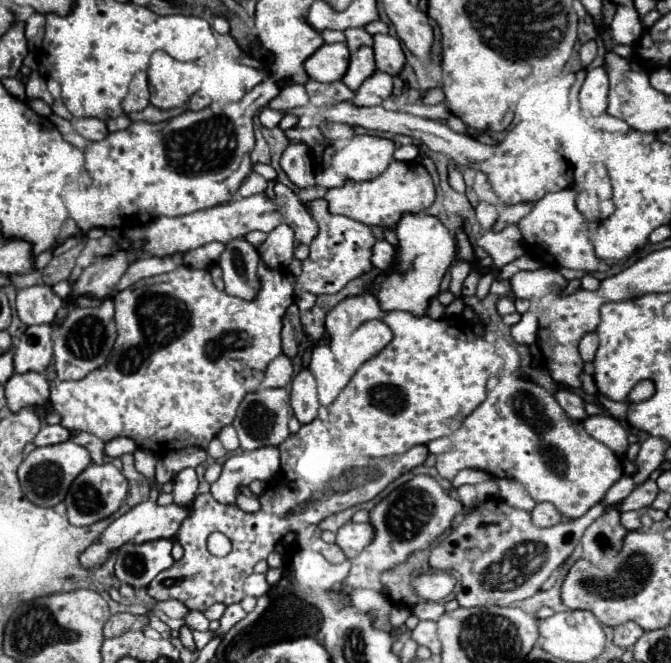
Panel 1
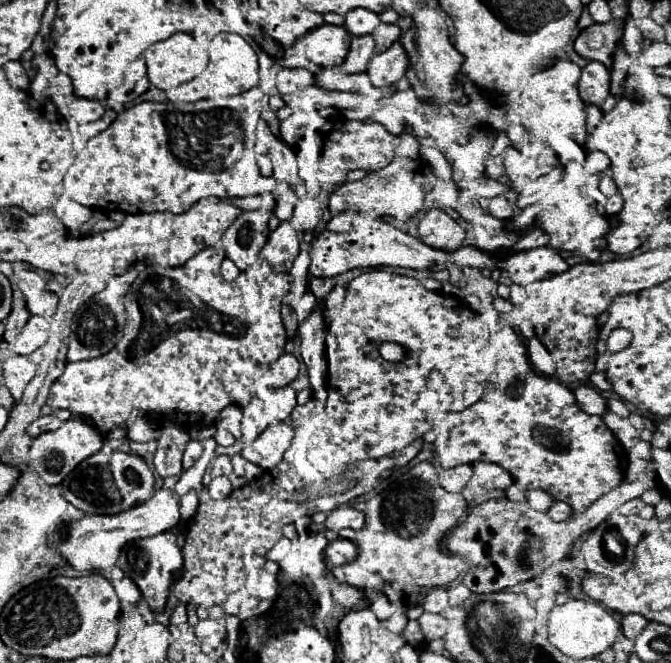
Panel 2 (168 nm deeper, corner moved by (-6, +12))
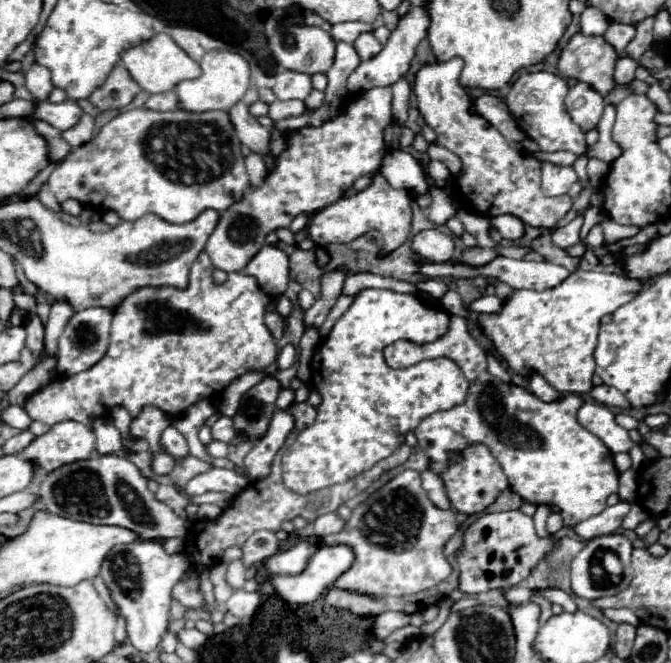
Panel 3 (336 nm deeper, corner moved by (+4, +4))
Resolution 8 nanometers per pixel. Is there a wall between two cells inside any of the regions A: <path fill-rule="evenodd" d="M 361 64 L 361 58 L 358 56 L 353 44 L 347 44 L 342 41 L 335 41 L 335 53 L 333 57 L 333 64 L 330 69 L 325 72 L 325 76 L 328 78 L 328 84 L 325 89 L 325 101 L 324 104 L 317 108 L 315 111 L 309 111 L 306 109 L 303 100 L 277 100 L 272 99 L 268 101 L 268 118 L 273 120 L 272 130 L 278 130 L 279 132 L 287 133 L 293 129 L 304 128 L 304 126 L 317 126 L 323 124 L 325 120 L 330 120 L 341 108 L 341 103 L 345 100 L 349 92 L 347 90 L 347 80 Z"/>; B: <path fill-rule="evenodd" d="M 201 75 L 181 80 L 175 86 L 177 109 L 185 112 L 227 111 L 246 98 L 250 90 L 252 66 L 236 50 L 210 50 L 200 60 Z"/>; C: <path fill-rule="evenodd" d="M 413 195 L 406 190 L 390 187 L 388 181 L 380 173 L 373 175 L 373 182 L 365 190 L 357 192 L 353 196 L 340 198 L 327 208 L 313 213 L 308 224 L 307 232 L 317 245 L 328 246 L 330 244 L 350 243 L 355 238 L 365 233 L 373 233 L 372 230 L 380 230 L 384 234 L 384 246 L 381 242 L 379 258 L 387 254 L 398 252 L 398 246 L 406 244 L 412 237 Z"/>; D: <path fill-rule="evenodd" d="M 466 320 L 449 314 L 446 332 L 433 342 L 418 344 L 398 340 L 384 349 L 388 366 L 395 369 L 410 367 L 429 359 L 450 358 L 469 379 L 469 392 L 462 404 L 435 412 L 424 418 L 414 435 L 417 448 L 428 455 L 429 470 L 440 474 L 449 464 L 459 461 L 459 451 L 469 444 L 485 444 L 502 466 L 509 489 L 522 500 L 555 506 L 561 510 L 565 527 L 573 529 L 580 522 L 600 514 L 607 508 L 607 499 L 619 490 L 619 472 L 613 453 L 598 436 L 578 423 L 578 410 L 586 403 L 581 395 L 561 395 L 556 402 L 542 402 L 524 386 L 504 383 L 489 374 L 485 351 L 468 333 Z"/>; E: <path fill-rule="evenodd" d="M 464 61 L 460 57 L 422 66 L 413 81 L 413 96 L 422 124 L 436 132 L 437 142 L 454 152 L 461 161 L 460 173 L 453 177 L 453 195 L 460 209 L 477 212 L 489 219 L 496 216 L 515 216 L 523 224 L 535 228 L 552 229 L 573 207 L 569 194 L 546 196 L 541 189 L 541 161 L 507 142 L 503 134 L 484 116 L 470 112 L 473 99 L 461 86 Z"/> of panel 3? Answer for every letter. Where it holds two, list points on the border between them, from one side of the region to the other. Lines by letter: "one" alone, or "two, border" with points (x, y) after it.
A: two, border (309, 112), (279, 119), (275, 123)
B: one
C: one
D: one
E: one

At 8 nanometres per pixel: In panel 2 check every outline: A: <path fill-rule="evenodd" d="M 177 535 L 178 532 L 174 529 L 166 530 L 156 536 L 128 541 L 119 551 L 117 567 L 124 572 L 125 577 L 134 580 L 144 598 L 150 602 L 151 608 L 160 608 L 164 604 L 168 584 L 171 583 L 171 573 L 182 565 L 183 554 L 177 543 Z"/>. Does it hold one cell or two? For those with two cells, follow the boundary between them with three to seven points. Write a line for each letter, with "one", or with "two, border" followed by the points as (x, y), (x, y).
A: one

